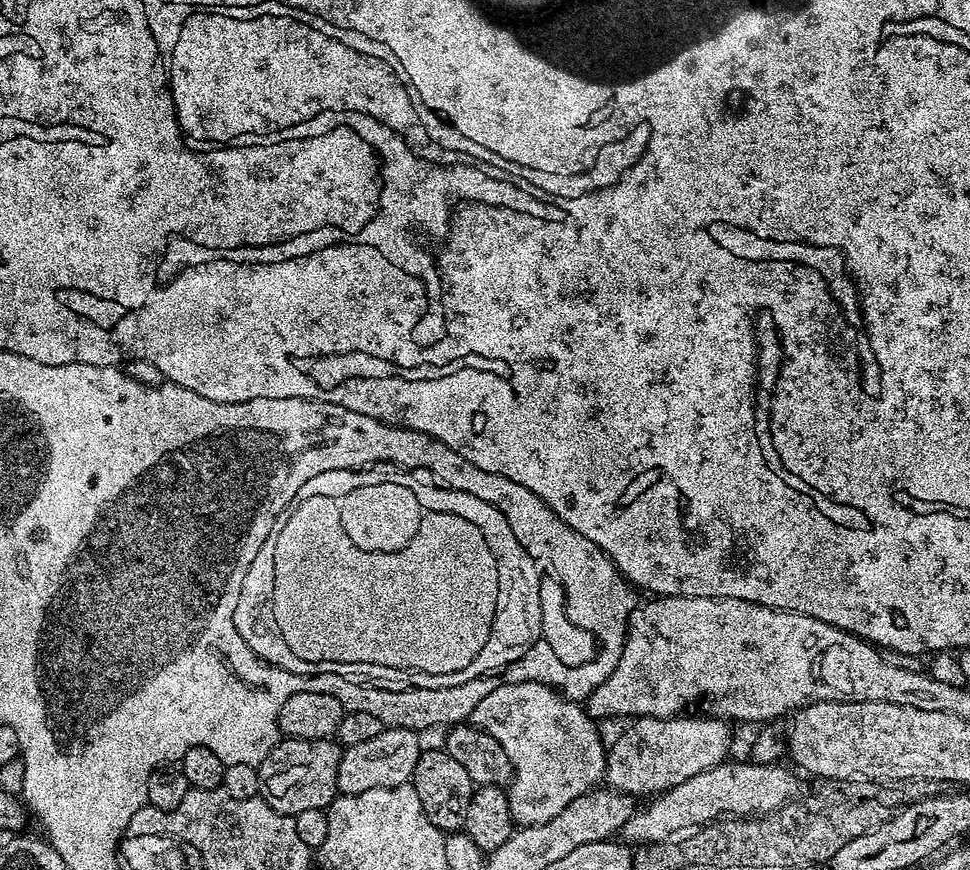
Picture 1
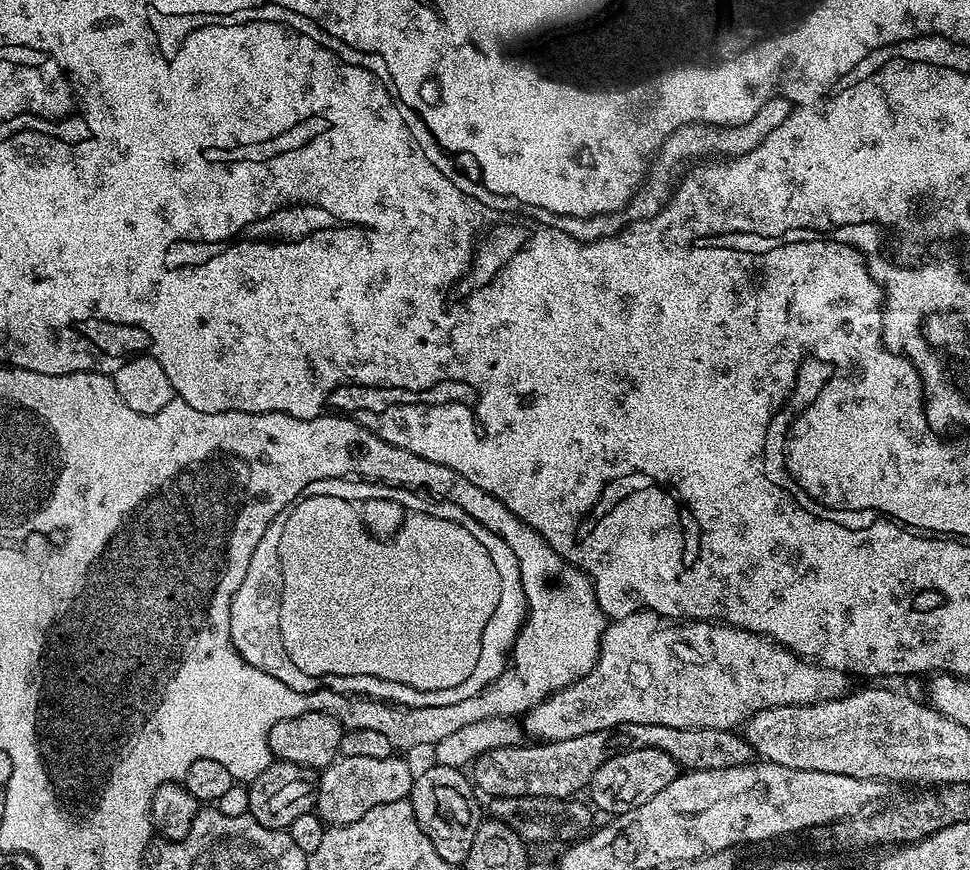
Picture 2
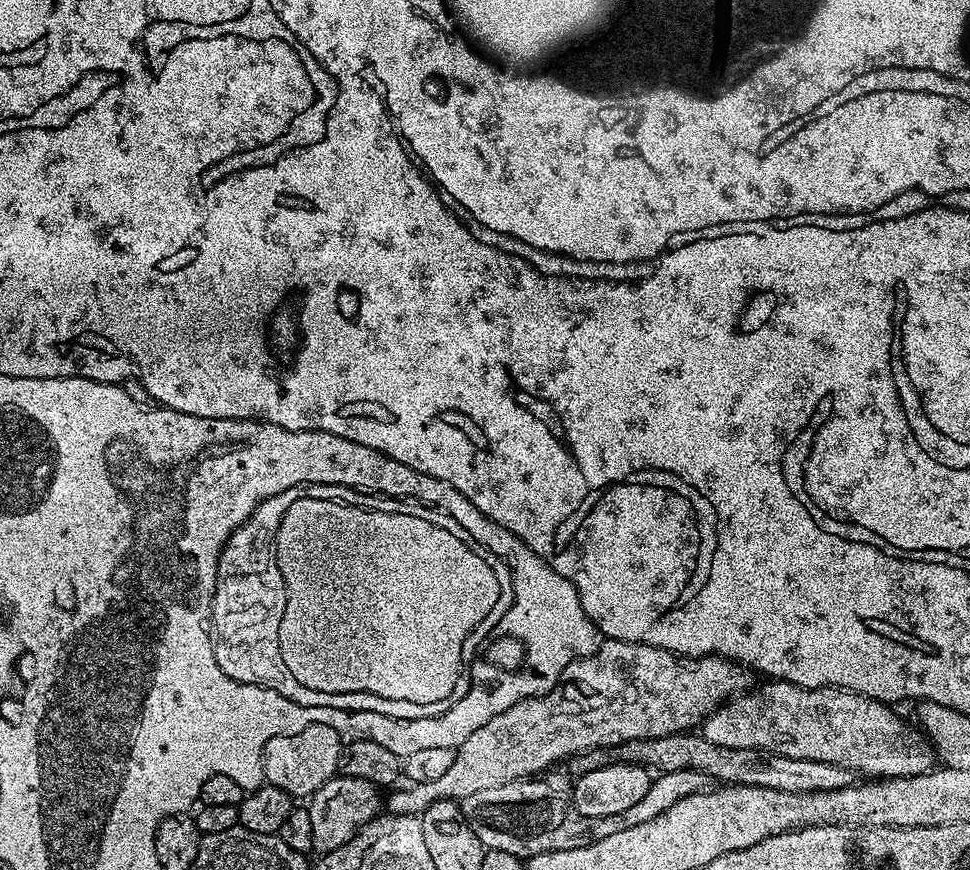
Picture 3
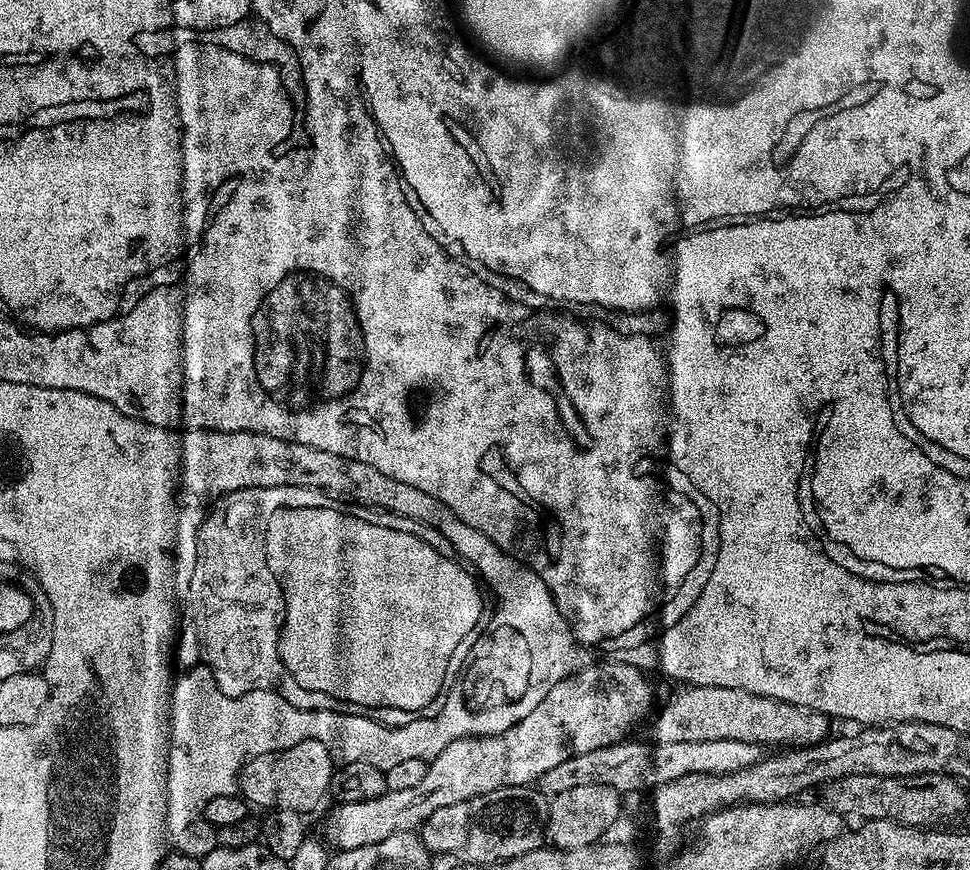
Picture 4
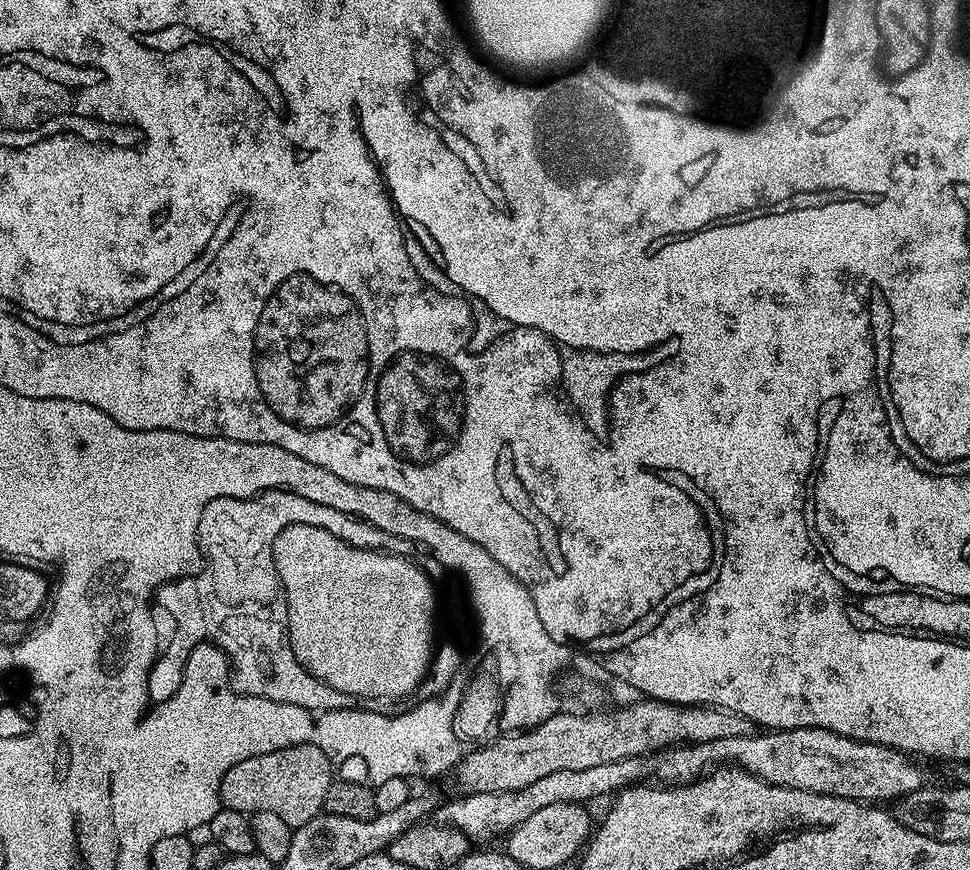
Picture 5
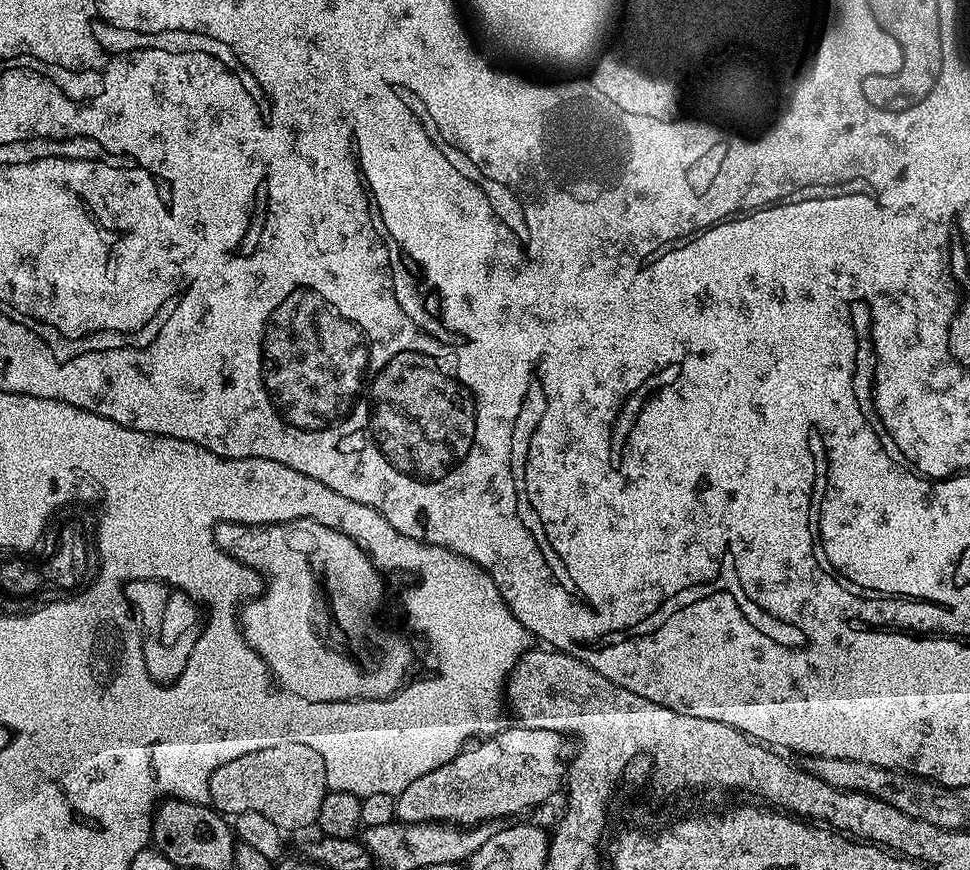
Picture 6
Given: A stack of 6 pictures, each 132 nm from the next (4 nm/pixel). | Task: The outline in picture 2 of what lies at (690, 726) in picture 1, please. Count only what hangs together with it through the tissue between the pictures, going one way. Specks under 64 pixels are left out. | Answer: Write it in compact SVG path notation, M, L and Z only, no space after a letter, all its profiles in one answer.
M631 748L628 752L610 758L610 762L602 762L602 766L598 766L590 785L593 800L591 803L597 809L600 807L602 811L608 812L607 814L634 810L634 806L642 806L642 802L650 802L650 798L654 798L658 790L670 786L670 782L674 782L674 778L680 775L681 771L680 765L674 762L674 758L670 758L670 754L662 750Z

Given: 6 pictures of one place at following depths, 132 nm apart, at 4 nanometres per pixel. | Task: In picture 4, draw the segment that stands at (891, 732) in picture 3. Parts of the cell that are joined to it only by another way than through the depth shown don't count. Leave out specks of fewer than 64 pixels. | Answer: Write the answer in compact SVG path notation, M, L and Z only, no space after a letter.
M691 686L681 687L677 696L672 696L655 713L656 721L652 724L651 739L657 744L662 742L715 742L718 738L734 738L734 742L750 742L767 746L807 746L821 744L829 739L829 717L809 708L799 708L790 702L782 702L774 698L766 698L762 694L750 694L746 690L730 690L726 686Z

